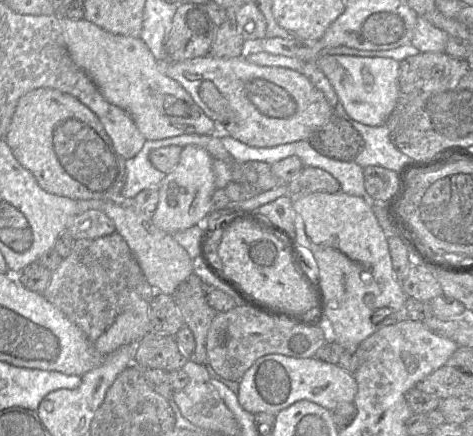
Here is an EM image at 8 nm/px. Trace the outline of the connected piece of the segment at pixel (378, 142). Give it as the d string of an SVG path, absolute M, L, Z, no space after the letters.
M340 102L335 106L334 114L349 122L361 134L364 148L354 162L362 168L374 165L397 171L410 159L390 141L386 125L367 126L362 124L347 114Z

